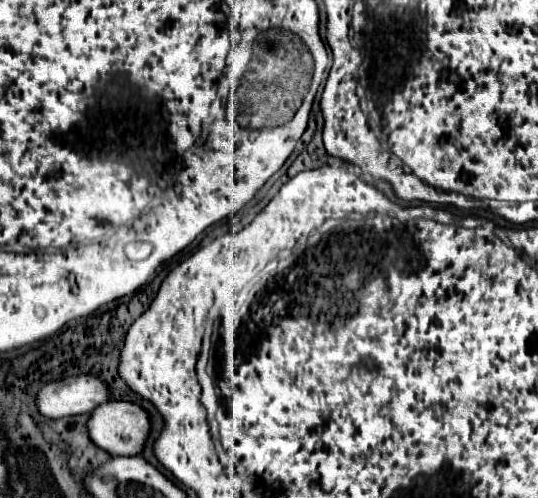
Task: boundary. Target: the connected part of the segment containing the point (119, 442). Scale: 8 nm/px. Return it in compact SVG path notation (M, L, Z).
M107 401L97 405L89 413L87 431L91 441L105 449L109 455L139 455L143 449L143 441L149 433L149 415L135 403L127 401Z

